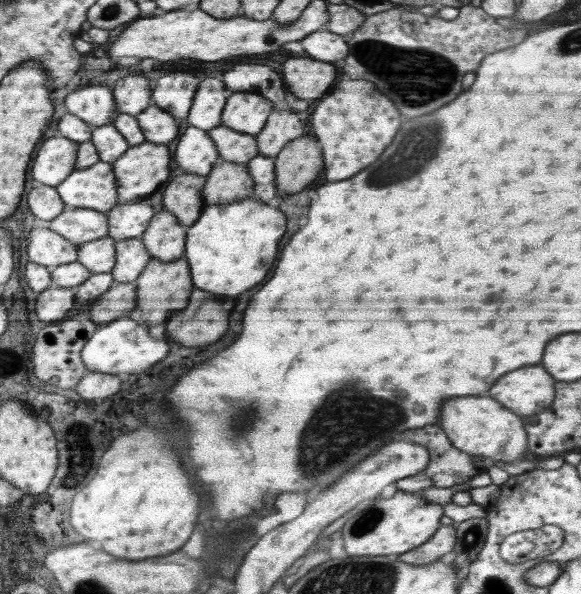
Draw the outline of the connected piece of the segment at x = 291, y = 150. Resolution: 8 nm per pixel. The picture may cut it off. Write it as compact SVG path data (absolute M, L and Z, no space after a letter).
M298 137L287 143L275 157L276 189L293 195L303 191L317 177L323 155L315 137Z

